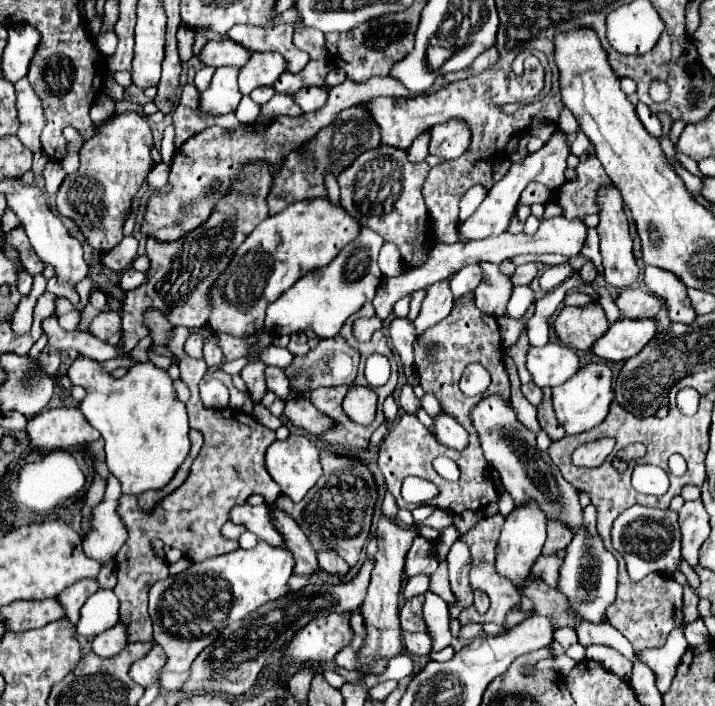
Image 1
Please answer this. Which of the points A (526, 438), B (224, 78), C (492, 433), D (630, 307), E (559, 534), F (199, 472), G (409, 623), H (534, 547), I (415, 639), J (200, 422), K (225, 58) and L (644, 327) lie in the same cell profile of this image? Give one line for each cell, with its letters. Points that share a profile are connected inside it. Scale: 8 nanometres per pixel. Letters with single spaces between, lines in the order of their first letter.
A C
B
D
E
F J
G
H
I
K
L

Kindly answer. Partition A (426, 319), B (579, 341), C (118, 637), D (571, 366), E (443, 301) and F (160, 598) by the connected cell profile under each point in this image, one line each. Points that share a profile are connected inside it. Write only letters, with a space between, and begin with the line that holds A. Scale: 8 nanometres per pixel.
A E
B
C
D
F

